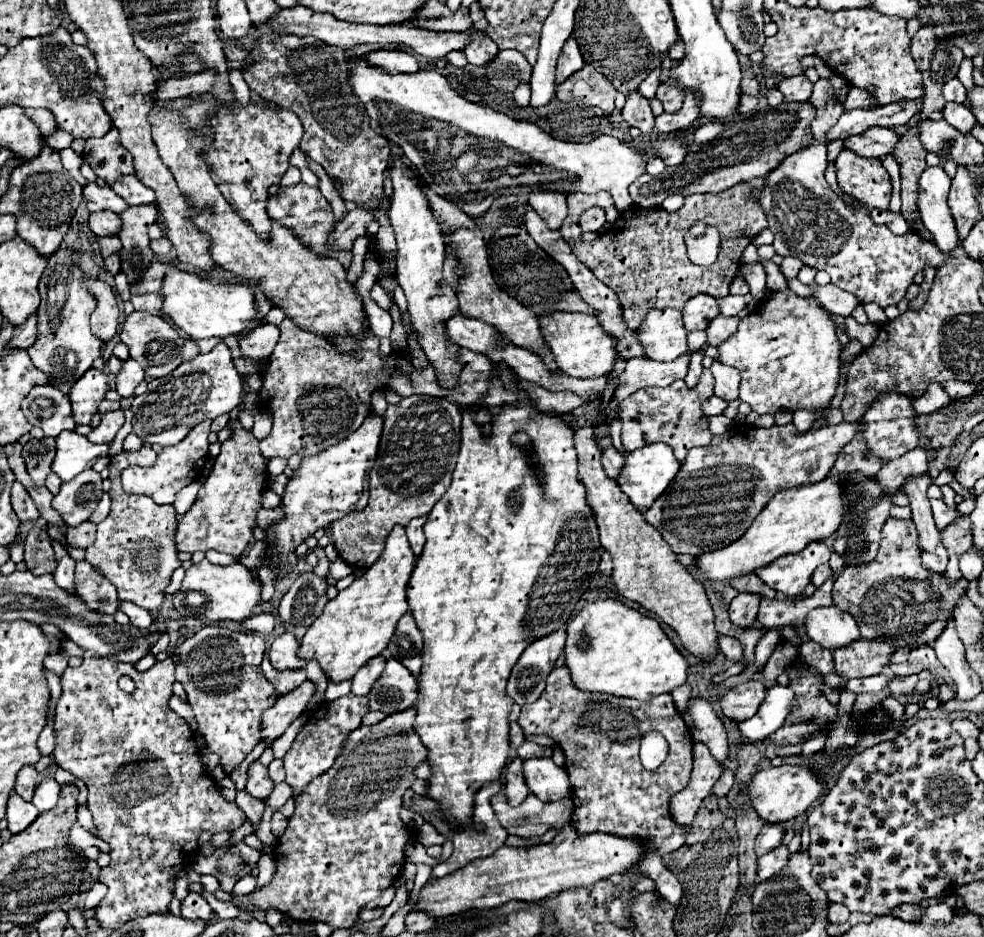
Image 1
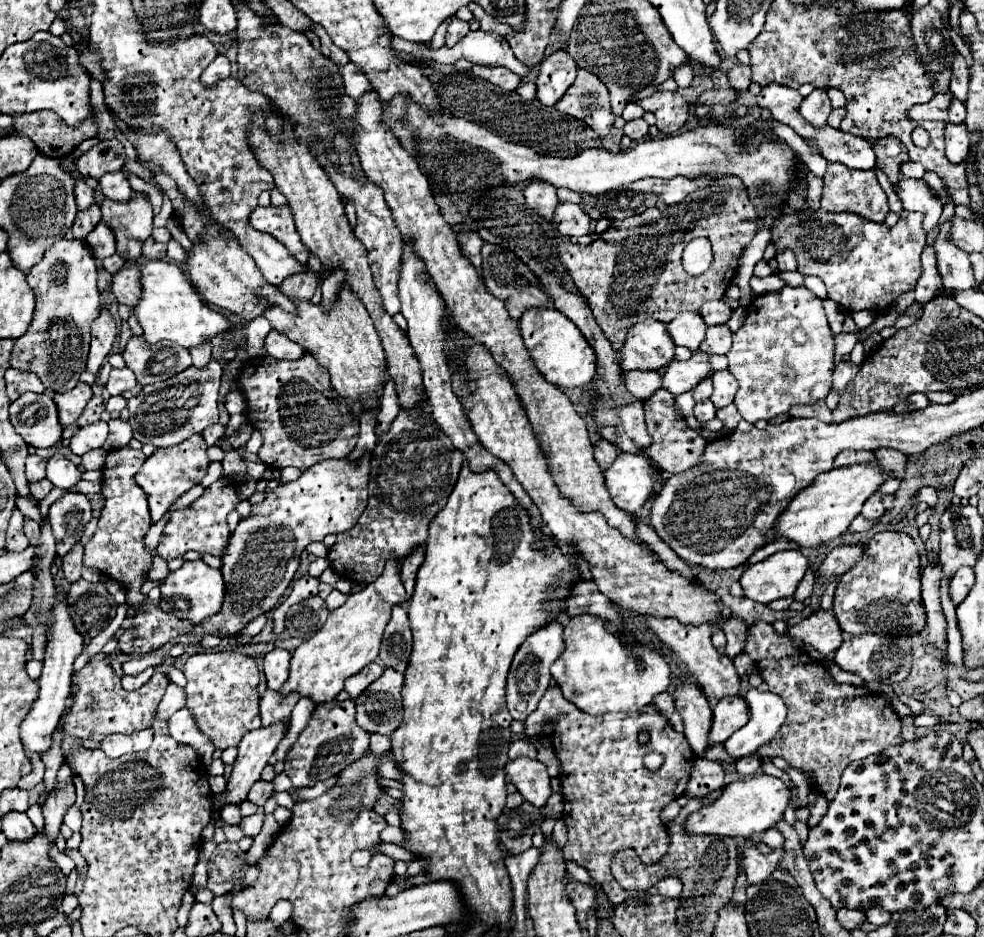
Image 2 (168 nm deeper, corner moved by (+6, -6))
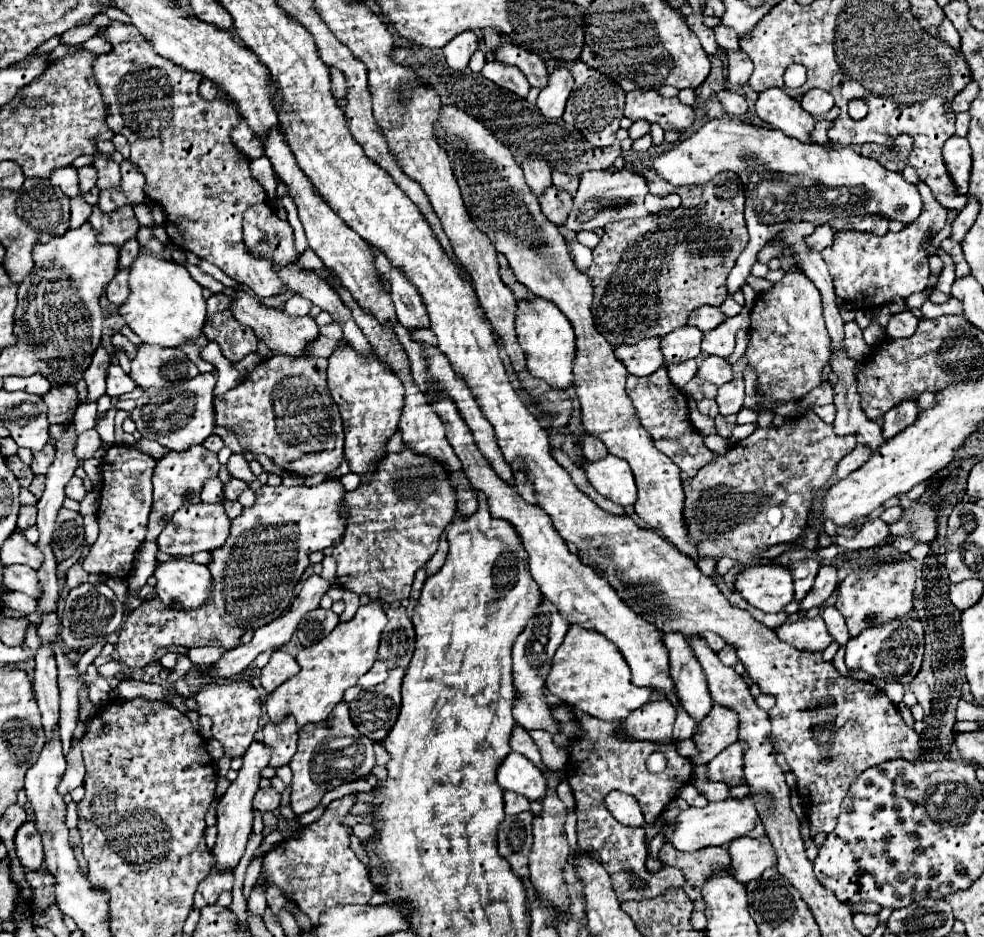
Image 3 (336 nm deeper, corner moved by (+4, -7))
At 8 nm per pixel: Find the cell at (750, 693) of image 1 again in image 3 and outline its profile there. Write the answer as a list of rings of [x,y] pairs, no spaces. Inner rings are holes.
[[[714,704],[709,714],[698,724],[694,732],[694,742],[698,754],[692,756],[694,766],[708,764],[734,740],[738,740],[739,718],[736,712],[719,704]]]

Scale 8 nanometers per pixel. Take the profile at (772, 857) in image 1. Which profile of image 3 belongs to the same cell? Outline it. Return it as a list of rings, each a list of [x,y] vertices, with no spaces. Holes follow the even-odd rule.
[[[768,836],[736,838],[730,842],[728,852],[732,858],[734,876],[744,884],[758,878],[766,868],[776,866],[776,852]]]

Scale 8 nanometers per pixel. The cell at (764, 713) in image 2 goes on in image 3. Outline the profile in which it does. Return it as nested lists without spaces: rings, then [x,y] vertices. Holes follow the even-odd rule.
[[[734,742],[732,746],[728,746],[706,766],[708,778],[712,782],[726,782],[730,788],[744,784],[742,754],[744,754],[744,746],[740,742]]]

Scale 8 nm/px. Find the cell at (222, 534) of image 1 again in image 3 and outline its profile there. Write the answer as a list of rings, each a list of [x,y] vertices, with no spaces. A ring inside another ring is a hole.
[[[200,502],[200,504],[182,506],[174,514],[174,518],[166,524],[166,528],[158,536],[156,544],[158,544],[158,550],[162,550],[170,556],[192,556],[194,552],[202,552],[202,550],[212,552],[214,548],[222,546],[222,542],[226,542],[228,534],[230,534],[230,518],[226,516],[224,506]]]

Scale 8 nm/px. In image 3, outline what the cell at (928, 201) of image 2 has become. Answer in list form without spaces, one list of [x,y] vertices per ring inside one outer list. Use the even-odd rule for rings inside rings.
[[[724,118],[724,120],[710,120],[706,122],[694,136],[680,140],[670,152],[658,156],[650,164],[666,182],[674,186],[682,184],[704,184],[714,178],[714,174],[732,170],[740,176],[744,190],[746,190],[746,224],[750,242],[746,250],[736,260],[736,266],[726,278],[728,296],[734,296],[750,276],[750,268],[756,262],[758,250],[774,238],[786,222],[814,222],[816,226],[830,222],[830,218],[848,218],[848,216],[866,216],[878,214],[888,220],[898,220],[902,224],[910,224],[920,216],[922,198],[914,184],[906,182],[898,172],[890,172],[880,166],[872,158],[864,158],[862,154],[854,152],[854,148],[824,148],[816,142],[800,142],[798,138],[786,136],[782,130],[770,130],[740,122],[738,118]]]

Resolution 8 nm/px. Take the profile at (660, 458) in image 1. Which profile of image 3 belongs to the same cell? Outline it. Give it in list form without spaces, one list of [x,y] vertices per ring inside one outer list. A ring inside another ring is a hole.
[[[604,456],[596,462],[584,458],[584,474],[598,494],[620,506],[632,506],[636,502],[636,484],[626,460],[616,456]]]

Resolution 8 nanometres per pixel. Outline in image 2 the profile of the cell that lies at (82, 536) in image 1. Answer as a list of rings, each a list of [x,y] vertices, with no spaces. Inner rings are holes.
[[[78,541],[70,553],[66,553],[62,557],[62,569],[64,569],[64,575],[70,583],[74,583],[76,579],[80,579],[80,571],[82,571],[82,555],[84,555],[84,545]]]

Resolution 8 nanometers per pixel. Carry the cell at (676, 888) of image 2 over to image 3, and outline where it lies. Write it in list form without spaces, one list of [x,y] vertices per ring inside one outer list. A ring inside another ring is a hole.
[[[574,710],[580,726],[582,726],[582,738],[574,742],[572,756],[568,760],[568,782],[572,786],[574,798],[576,798],[576,814],[578,814],[578,846],[586,854],[592,854],[602,862],[606,872],[612,878],[612,886],[618,894],[620,902],[626,900],[642,900],[642,898],[654,898],[662,894],[668,888],[682,888],[684,876],[676,868],[662,868],[656,874],[650,874],[646,870],[646,838],[644,828],[630,828],[620,824],[610,810],[604,804],[604,796],[612,790],[620,790],[626,794],[632,794],[646,818],[648,824],[656,822],[656,818],[662,814],[664,806],[678,794],[678,788],[682,784],[690,782],[690,774],[694,770],[692,762],[676,752],[676,744],[654,744],[654,742],[634,742],[626,740],[616,732],[614,722],[604,722],[598,718],[592,718],[580,710]],[[652,752],[662,752],[666,756],[666,768],[660,774],[652,774],[646,768],[646,760]],[[630,876],[640,876],[636,886],[636,880]]]

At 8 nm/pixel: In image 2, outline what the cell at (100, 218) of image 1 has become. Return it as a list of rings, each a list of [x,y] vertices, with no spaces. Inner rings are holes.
[[[92,205],[84,211],[78,211],[76,221],[72,225],[72,235],[76,239],[86,239],[86,235],[100,223],[100,205]]]

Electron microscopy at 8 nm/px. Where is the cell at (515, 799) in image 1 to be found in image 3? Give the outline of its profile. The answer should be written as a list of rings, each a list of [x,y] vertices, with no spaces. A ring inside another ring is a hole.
[[[508,790],[504,792],[504,804],[506,804],[506,814],[510,814],[510,816],[530,810],[528,798],[524,798],[524,796],[516,794],[516,792],[508,792]]]

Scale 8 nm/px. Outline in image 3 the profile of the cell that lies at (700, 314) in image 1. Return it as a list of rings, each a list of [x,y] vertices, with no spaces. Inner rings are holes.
[[[682,326],[660,338],[660,348],[666,364],[680,364],[690,358],[696,358],[702,352],[700,340],[702,340],[702,332],[692,326]]]

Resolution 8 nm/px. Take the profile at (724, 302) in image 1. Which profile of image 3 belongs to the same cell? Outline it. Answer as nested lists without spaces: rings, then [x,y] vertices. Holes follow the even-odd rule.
[[[700,306],[696,308],[690,318],[688,318],[688,326],[698,328],[700,332],[708,332],[714,330],[716,326],[720,326],[726,320],[726,316],[720,312],[720,308],[714,306]]]

